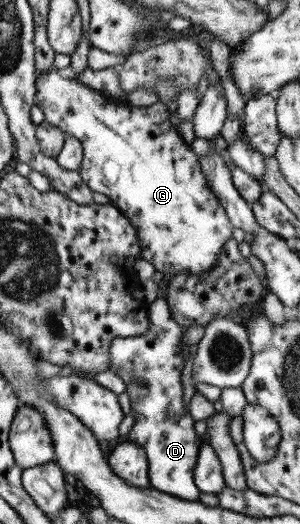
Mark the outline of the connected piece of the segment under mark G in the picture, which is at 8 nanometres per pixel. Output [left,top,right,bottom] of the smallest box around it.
[33,67,233,275]

